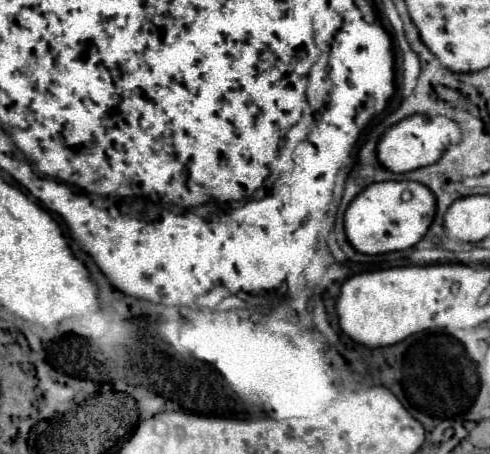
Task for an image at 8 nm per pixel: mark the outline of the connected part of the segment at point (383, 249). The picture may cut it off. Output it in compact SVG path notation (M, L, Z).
M374 182L364 188L348 206L344 232L352 248L360 254L386 254L412 248L426 234L434 220L436 198L420 182Z

